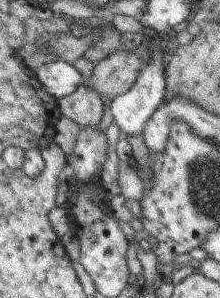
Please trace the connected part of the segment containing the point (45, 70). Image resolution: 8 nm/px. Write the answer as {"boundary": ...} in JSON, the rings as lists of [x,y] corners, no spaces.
{"boundary":[[[64,60],[40,66],[36,75],[47,91],[58,100],[74,94],[86,83],[85,76],[80,74],[72,63]]]}

